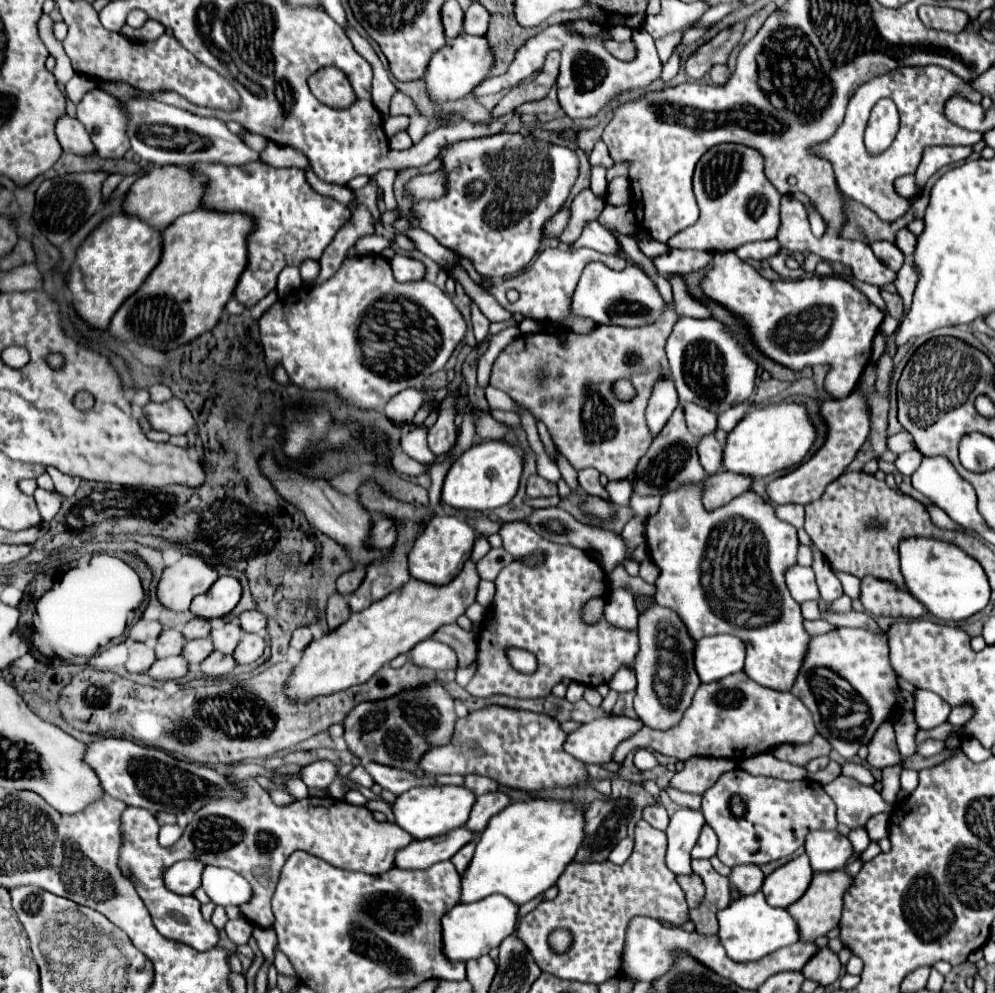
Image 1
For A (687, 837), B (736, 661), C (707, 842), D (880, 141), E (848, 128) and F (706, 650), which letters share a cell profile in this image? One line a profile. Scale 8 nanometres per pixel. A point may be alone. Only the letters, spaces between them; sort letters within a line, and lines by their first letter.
A
B F
C
D
E

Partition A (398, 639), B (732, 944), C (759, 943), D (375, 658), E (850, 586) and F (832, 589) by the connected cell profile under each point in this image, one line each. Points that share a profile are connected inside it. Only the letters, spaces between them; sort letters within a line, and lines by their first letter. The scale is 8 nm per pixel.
A D
B C
E
F

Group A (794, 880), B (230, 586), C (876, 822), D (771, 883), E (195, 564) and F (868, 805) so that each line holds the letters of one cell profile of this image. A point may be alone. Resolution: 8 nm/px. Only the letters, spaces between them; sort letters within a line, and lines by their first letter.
A D
B
C
E
F

